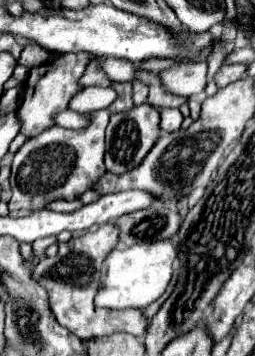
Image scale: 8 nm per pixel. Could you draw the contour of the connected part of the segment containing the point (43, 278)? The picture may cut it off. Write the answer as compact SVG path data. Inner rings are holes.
M104 224L96 232L88 232L80 238L72 238L66 244L58 244L58 254L54 258L42 258L32 268L32 278L48 292L48 304L64 328L76 334L80 340L110 336L114 332L128 332L134 336L144 336L148 328L148 318L140 308L126 310L110 310L98 308L94 304L94 296L100 288L100 266L108 252L118 244L118 232L114 224Z

